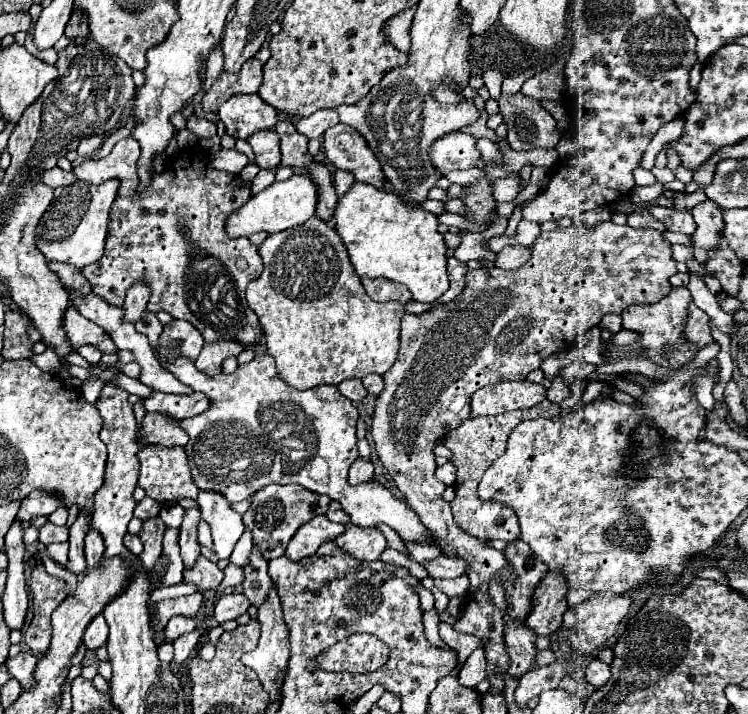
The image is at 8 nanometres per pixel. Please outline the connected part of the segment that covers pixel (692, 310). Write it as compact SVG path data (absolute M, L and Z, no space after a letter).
M690 304L688 308L688 318L684 324L684 332L682 332L682 340L688 344L694 344L698 350L712 344L714 338L710 334L710 324L708 324L708 314L704 310L700 310L696 304Z

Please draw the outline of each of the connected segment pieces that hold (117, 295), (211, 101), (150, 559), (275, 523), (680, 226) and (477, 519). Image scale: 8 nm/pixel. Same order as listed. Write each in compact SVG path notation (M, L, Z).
M122 138L106 158L100 160L82 160L74 174L78 180L94 185L110 178L120 180L118 196L110 208L110 234L106 236L104 256L86 266L82 274L92 286L92 292L112 306L122 306L126 298L126 290L136 282L144 282L150 288L148 310L158 312L166 310L174 318L188 320L202 334L210 328L210 338L204 338L208 344L218 340L234 340L242 346L254 346L262 338L262 326L258 324L256 312L250 310L244 290L246 284L252 282L262 272L262 258L258 248L248 238L230 238L226 232L226 220L232 212L246 204L250 198L250 184L240 176L232 176L228 172L220 172L216 168L206 166L198 158L192 160L186 152L170 162L170 166L162 174L152 176L150 188L146 192L136 194L138 184L137 162L140 157L140 145L134 138Z
M256 58L246 60L240 74L226 74L214 82L202 98L202 110L216 110L234 94L256 94L262 86L262 64Z
M150 518L144 520L142 532L138 534L144 542L144 552L140 554L140 560L144 564L146 570L152 570L160 558L160 550L162 550L162 536L164 536L166 524L160 518Z
M270 484L262 490L258 490L254 494L254 500L252 500L252 506L248 508L248 512L242 516L244 520L244 526L252 530L252 536L254 536L254 542L260 544L264 556L268 556L270 560L276 558L276 556L282 556L290 538L296 534L296 530L310 522L312 518L320 516L326 512L330 500L322 494L316 494L316 492L310 492L302 486L296 486L296 484Z
M650 206L650 214L660 220L666 230L672 232L684 232L684 234L692 234L696 224L694 218L688 210L676 210L676 208L664 208L664 206Z
M544 400L538 406L526 408L526 410L512 410L506 414L496 414L496 416L476 416L476 418L468 418L464 420L456 430L448 432L444 438L444 446L452 452L450 462L456 466L458 474L456 474L456 482L454 482L454 490L456 490L456 498L452 500L452 514L454 514L454 522L458 524L458 528L462 528L464 532L480 538L480 540L516 540L520 536L520 526L518 526L518 516L516 512L506 506L500 504L496 500L482 500L478 496L478 484L484 476L484 472L488 470L488 466L500 458L506 452L506 444L508 438L512 434L512 430L524 422L524 420L534 420L540 416L552 418L560 414L560 404L554 404L550 400Z

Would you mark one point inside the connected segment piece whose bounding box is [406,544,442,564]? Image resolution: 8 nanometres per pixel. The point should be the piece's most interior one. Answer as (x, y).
(420, 553)

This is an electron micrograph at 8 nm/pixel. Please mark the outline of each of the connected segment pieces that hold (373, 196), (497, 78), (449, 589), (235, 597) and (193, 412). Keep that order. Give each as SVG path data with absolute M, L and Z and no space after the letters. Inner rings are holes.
M354 182L352 188L338 200L336 232L340 234L350 262L358 276L388 278L408 286L416 302L436 302L448 290L446 274L446 242L438 232L438 216L422 208L402 204L392 192L378 190L370 184Z
M498 66L490 68L482 75L484 85L487 87L490 97L493 99L498 99L501 95L501 86L504 76L499 71Z
M458 576L454 580L434 580L434 586L446 596L464 596L468 594L468 576Z
M228 594L222 596L214 608L214 618L218 620L218 624L226 622L226 620L236 620L240 614L244 614L248 610L250 602L246 600L244 594Z
M154 392L150 398L144 400L146 412L168 412L176 420L184 420L190 416L198 416L210 408L210 398L202 392L194 392L190 396L174 396Z

